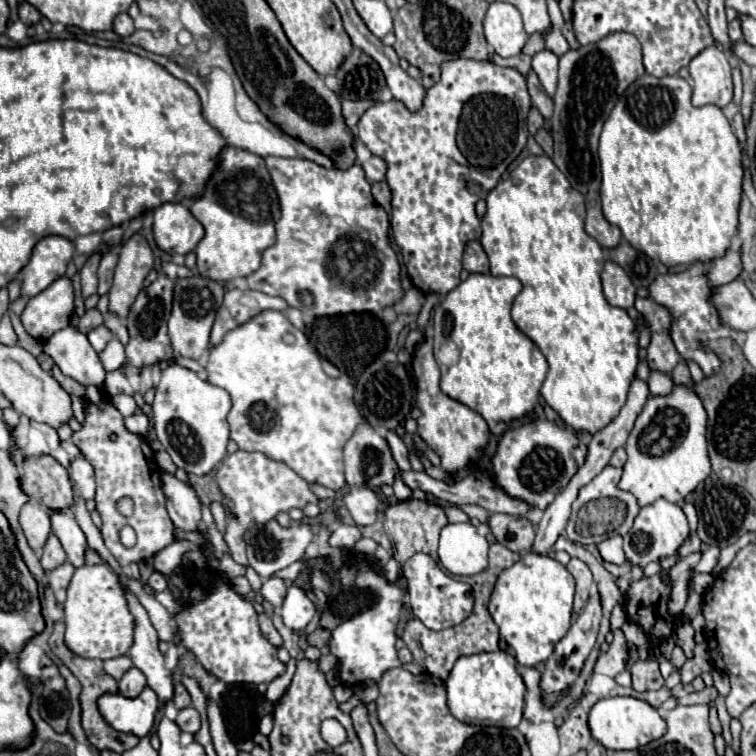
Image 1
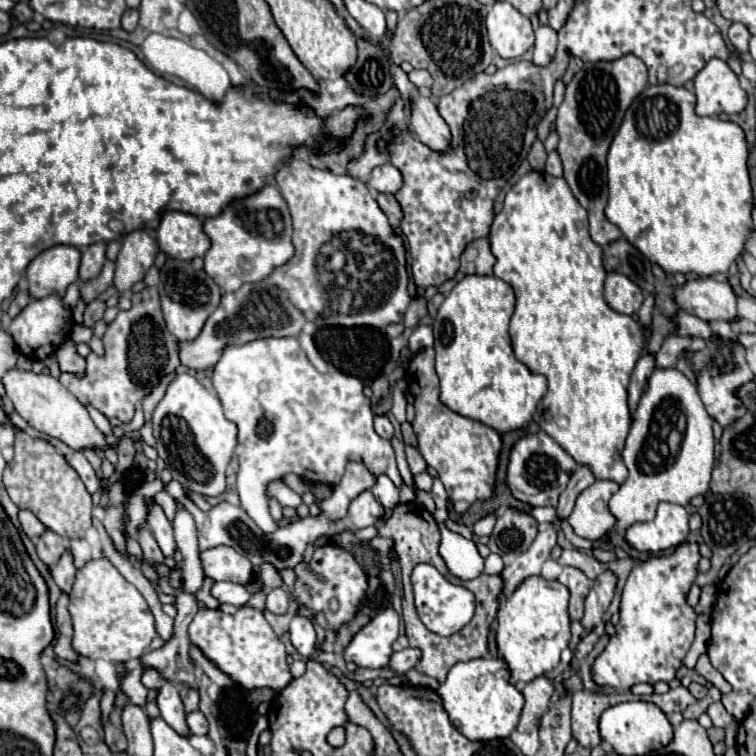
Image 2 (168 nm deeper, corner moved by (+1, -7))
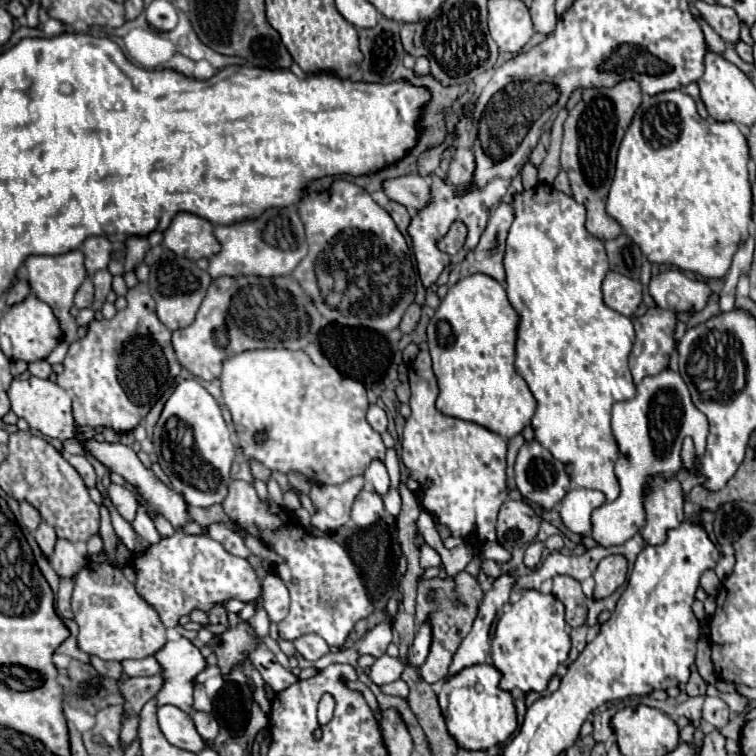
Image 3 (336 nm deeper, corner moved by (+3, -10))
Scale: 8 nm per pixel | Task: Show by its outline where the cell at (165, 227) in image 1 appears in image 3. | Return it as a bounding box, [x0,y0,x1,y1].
[163,212,221,260]

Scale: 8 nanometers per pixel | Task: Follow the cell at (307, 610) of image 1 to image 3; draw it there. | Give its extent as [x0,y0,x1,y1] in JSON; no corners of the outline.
[293,634,329,660]

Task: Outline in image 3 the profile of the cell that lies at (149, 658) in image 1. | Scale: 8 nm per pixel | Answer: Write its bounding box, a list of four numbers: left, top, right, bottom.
[157,704,205,752]

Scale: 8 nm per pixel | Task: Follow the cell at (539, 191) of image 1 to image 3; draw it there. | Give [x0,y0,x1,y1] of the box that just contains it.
[503,182,635,502]

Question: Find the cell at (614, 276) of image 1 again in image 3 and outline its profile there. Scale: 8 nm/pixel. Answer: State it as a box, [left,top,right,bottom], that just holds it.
[603,272,643,316]

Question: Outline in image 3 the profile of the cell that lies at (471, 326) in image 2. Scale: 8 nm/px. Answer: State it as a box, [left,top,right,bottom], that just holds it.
[427,274,537,438]

